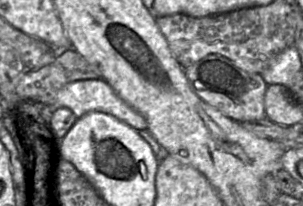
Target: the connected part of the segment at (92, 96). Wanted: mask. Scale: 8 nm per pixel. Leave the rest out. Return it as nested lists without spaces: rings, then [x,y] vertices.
[[[86,79],[68,83],[59,90],[55,104],[53,106],[45,107],[52,107],[53,112],[60,107],[68,108],[77,118],[85,115],[88,112],[102,112],[114,116],[136,131],[146,129],[147,127],[144,117],[127,105],[102,79]]]

